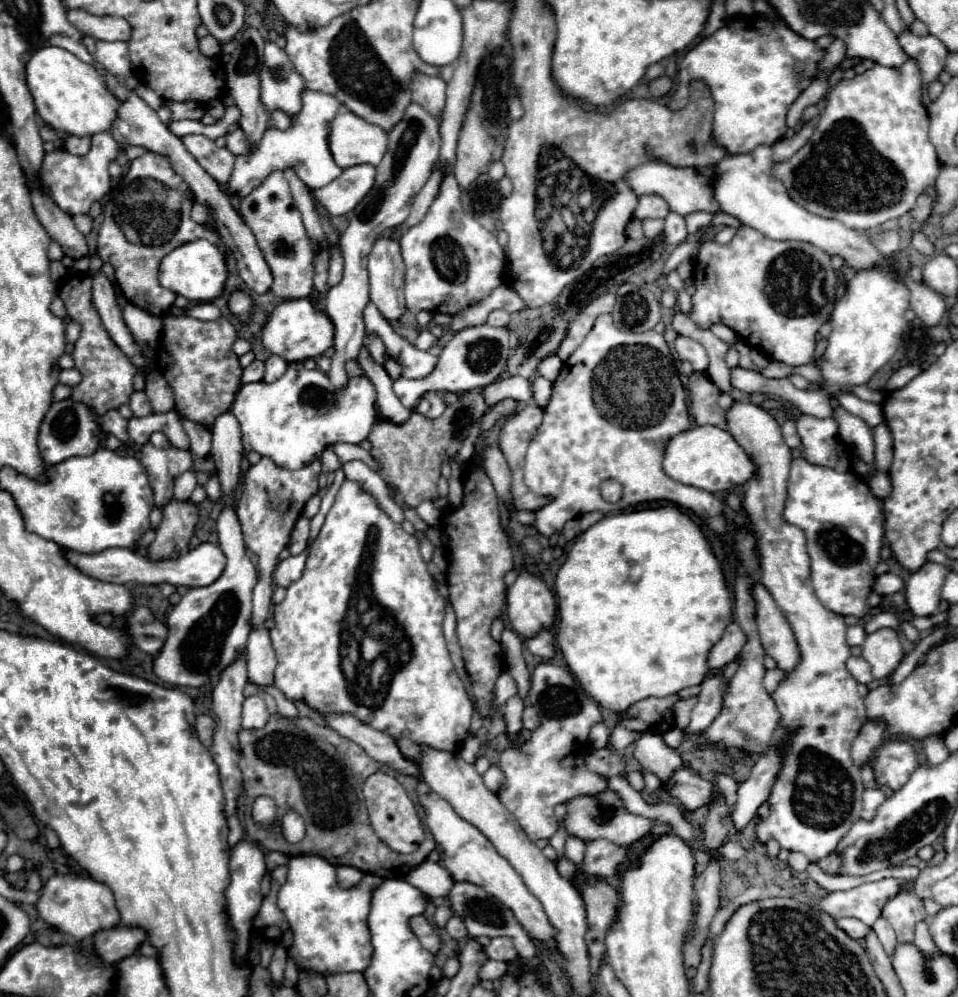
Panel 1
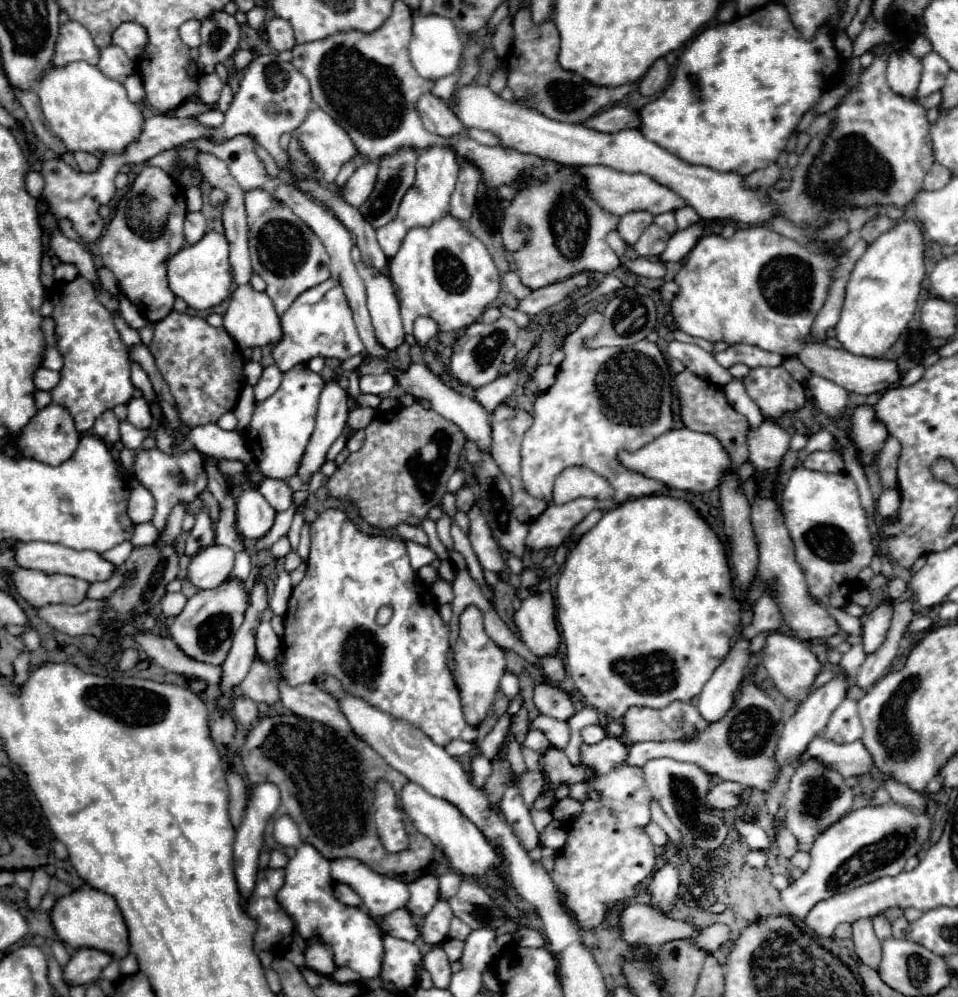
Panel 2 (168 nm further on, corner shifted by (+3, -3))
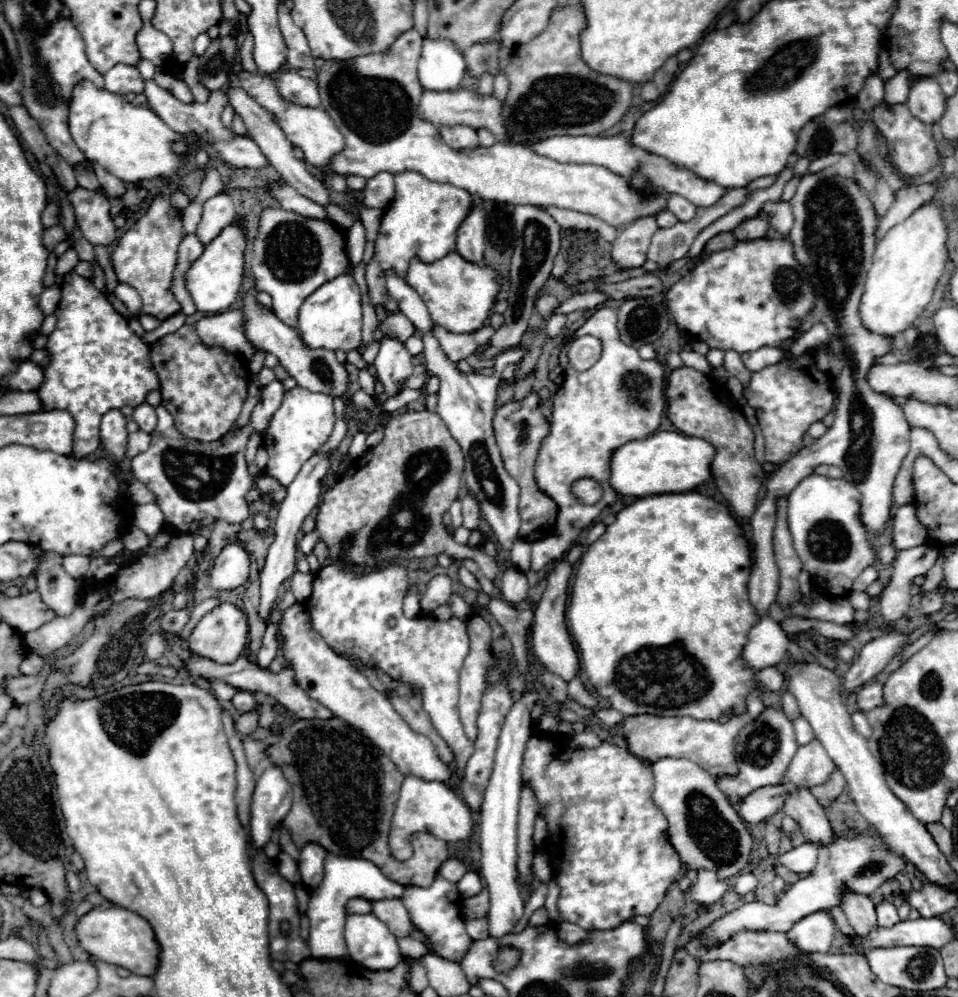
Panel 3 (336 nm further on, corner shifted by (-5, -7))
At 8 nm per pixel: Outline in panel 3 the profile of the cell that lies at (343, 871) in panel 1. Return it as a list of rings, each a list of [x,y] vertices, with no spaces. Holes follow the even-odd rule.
[[[352,898],[346,904],[346,910],[348,910],[348,914],[368,914],[368,912],[372,912],[372,904],[364,898]]]

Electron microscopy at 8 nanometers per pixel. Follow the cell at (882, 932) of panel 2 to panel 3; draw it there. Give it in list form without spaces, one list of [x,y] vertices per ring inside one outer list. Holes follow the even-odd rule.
[[[882,900],[882,902],[876,904],[876,914],[878,914],[878,924],[886,926],[886,928],[894,926],[900,920],[898,912],[896,912],[896,906],[888,900]]]

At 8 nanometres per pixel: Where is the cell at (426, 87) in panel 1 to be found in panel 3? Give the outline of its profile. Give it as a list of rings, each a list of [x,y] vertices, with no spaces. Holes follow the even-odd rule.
[[[442,126],[440,134],[442,134],[444,142],[454,150],[478,148],[478,136],[476,136],[474,128],[448,128],[448,126]]]

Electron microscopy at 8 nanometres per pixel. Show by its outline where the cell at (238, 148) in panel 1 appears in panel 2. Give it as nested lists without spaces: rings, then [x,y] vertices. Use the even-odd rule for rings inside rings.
[[[208,110],[196,116],[196,120],[200,124],[204,124],[206,128],[220,128],[220,124],[224,122],[224,114],[220,110]]]

